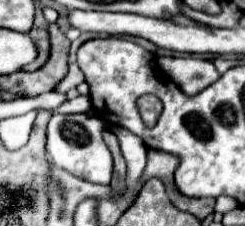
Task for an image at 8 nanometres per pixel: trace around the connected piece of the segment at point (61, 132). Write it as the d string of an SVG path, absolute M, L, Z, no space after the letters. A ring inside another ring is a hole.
M86 114L52 116L48 122L48 144L46 144L50 162L92 184L110 184L112 154L102 140L104 126L106 126L104 120L100 120L98 116L86 116Z

